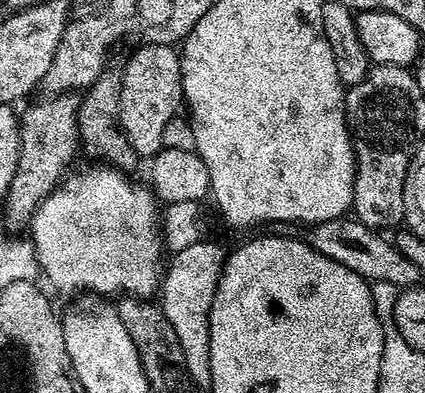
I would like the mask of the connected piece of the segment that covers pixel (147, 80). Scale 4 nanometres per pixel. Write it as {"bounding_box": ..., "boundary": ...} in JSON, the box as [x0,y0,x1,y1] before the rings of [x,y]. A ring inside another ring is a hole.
{"bounding_box":[120,43,184,159],"boundary":[[[147,43],[141,46],[132,58],[122,65],[120,125],[124,128],[130,147],[134,147],[137,158],[151,159],[164,148],[162,131],[166,131],[166,123],[170,123],[170,119],[181,112],[184,80],[180,70],[181,54],[173,46]]]}

